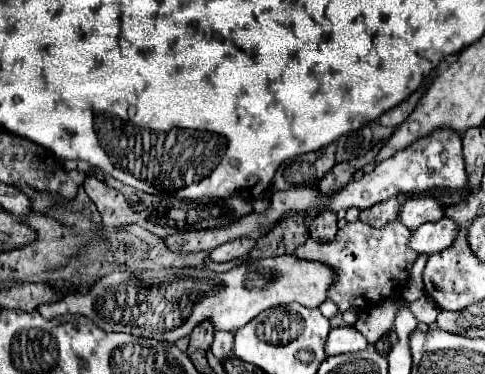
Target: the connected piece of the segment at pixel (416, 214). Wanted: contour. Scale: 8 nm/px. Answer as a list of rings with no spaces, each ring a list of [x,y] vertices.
[[[409,198],[399,212],[401,222],[407,228],[419,228],[425,222],[437,222],[443,218],[443,208],[435,198]]]

